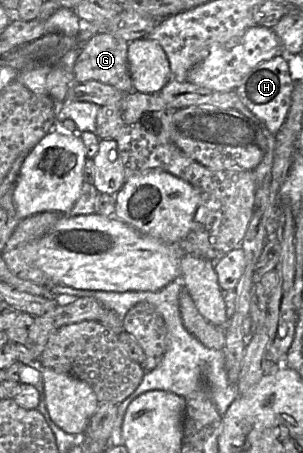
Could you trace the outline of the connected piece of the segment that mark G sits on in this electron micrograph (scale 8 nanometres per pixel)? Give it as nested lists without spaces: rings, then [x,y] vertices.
[[[101,31],[82,45],[74,67],[75,83],[98,81],[129,93],[133,90],[128,42]]]

